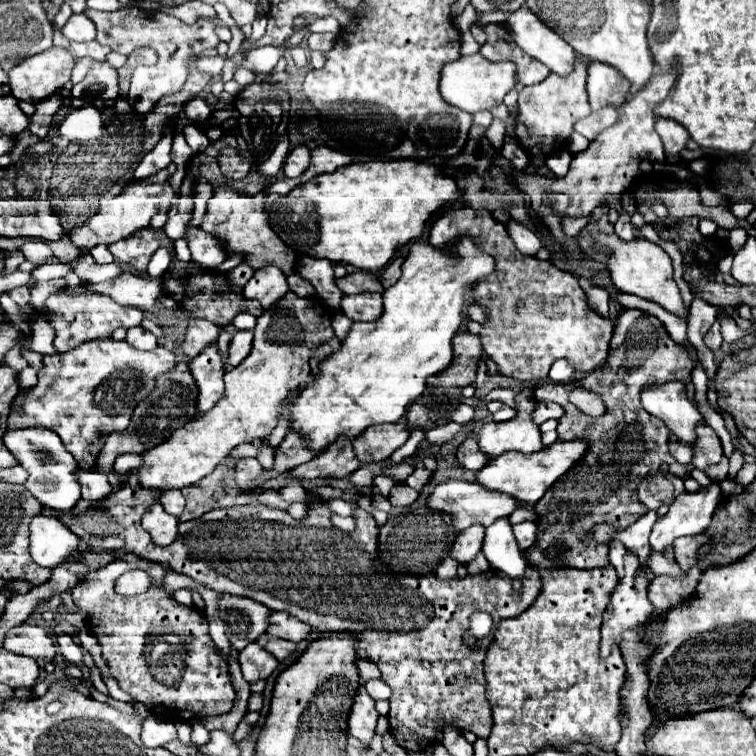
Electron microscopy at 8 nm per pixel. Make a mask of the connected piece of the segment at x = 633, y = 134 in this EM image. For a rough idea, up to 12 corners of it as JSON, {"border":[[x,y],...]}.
{"border":[[656,72],[618,122],[572,156],[564,178],[516,172],[560,244],[564,216],[624,194],[640,160],[666,161],[654,108],[674,84]]}

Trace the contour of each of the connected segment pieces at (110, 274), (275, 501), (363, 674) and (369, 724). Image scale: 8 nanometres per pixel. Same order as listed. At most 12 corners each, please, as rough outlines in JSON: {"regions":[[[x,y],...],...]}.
{"regions":[[[90,254],[72,264],[86,282],[110,282],[124,268],[116,262],[98,266]],[[262,489],[257,493],[260,503],[276,505],[287,511],[289,502],[275,489]],[[368,658],[358,660],[360,678],[380,678],[380,670]],[[364,686],[354,698],[348,734],[370,746],[378,712]]]}

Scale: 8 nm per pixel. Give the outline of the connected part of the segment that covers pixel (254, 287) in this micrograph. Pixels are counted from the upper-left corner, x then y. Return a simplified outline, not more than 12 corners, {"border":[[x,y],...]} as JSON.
{"border":[[276,266],[254,272],[242,296],[272,308],[288,292]]}

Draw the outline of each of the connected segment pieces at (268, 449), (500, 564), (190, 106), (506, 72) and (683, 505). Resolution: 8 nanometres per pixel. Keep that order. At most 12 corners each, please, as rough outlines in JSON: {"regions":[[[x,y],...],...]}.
{"regions":[[[266,442],[260,446],[258,462],[272,470],[274,448]],[[506,518],[486,528],[482,554],[522,588],[526,562]],[[192,98],[184,108],[192,122],[210,118],[212,108],[204,98]],[[480,54],[442,66],[440,94],[490,110],[516,86],[516,66]],[[718,482],[680,494],[650,534],[664,552],[700,534],[720,502]]]}

